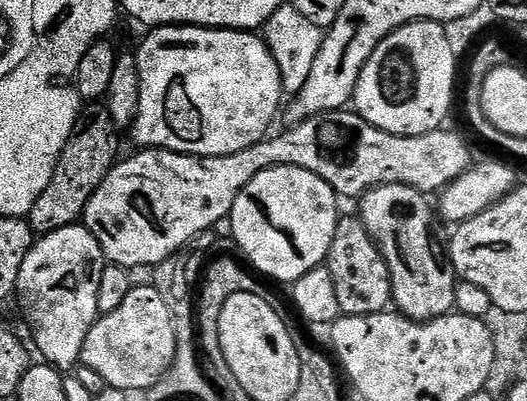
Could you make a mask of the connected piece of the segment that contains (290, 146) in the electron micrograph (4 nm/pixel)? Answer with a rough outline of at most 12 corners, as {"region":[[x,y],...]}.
{"region":[[329,110],[228,156],[139,149],[88,200],[113,265],[155,267],[296,166],[343,199],[441,192],[449,128],[389,134]]}

